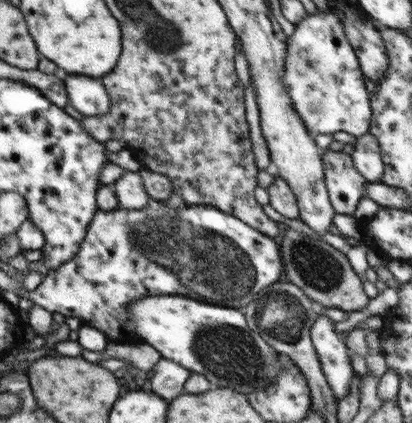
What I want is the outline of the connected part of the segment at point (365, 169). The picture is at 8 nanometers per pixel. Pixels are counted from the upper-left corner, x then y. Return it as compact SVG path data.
M367 132L357 137L353 146L351 158L357 171L368 183L380 183L384 174L384 165L377 138L371 132Z

